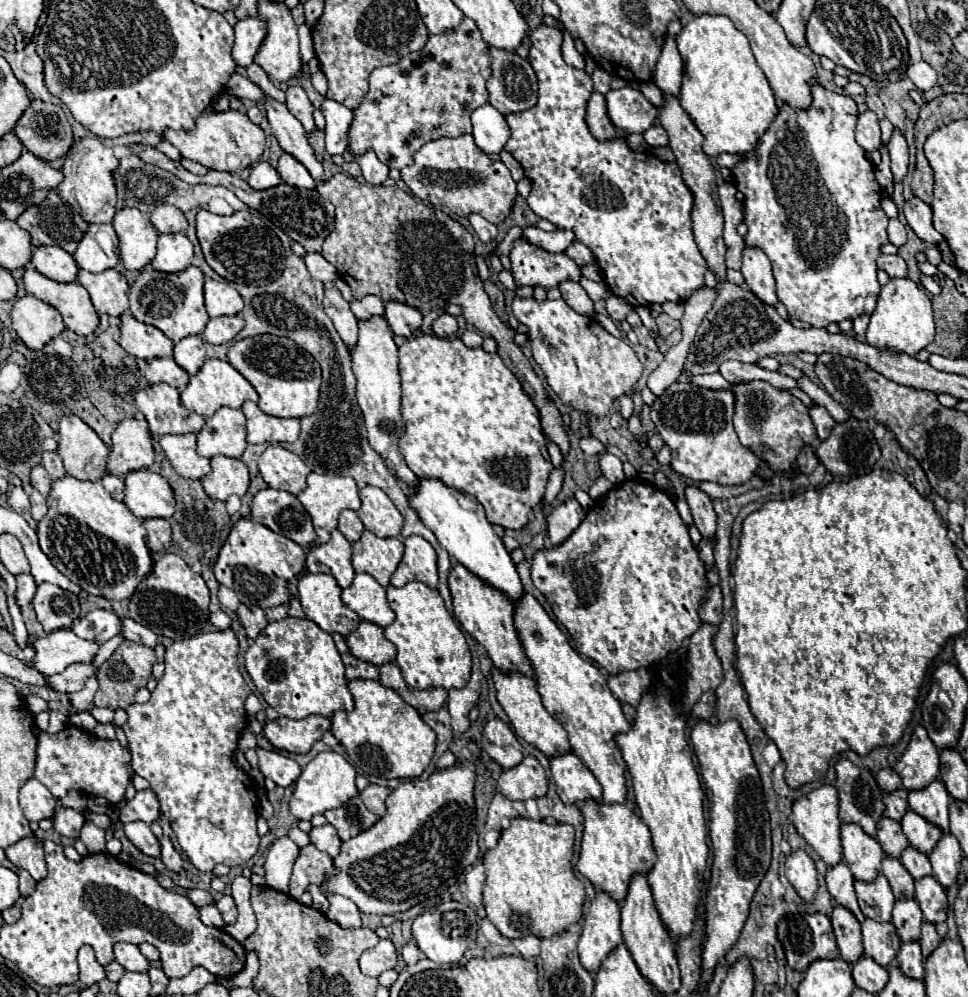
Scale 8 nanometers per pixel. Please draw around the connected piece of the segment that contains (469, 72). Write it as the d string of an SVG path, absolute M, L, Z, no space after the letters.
M463 18L463 22L443 34L429 36L427 44L419 52L411 52L397 64L389 64L383 68L375 68L371 72L371 88L365 96L363 104L355 110L355 120L349 132L349 152L353 156L363 154L367 148L373 148L377 158L389 168L405 168L413 164L413 154L429 140L443 136L463 136L471 132L471 112L487 102L485 82L491 76L491 58L487 56L487 42L481 38L479 28L471 18Z

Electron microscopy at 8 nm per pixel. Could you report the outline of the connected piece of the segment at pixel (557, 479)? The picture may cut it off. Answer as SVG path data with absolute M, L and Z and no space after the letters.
M555 468L549 476L549 482L547 482L547 492L543 496L543 502L549 504L557 498L559 490L561 490L561 484L563 484L563 476L565 476L565 468Z

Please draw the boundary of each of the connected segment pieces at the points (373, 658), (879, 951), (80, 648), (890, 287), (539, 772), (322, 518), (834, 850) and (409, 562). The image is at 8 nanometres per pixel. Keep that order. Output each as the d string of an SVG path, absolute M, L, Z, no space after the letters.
M361 622L359 628L347 636L349 652L373 666L383 666L393 662L397 656L397 648L385 638L383 628L373 622Z
M865 918L861 926L863 926L865 954L871 956L877 964L887 968L895 960L897 950L901 946L895 926L891 922L877 922L871 918Z
M55 630L45 638L33 642L35 648L35 668L45 674L59 674L71 664L89 664L99 644L93 640L83 640L73 634L73 630Z
M891 278L881 288L877 308L871 314L871 322L867 328L867 344L915 356L929 342L933 342L933 336L935 336L933 306L925 290L919 288L911 278Z
M525 756L499 778L499 790L509 800L541 798L547 794L547 774L535 756Z
M311 472L307 476L307 488L297 498L309 512L317 532L317 538L311 546L319 546L329 540L331 530L337 528L341 510L359 510L361 506L357 484L349 476L327 476Z
M823 784L809 794L797 798L791 806L791 820L797 828L797 832L807 840L807 844L823 858L827 866L835 866L839 860L843 860L841 854L841 840L839 840L839 796L837 790L831 784Z
M409 536L403 540L405 554L391 576L391 586L399 588L411 580L419 580L429 588L437 588L437 556L433 546L421 536Z

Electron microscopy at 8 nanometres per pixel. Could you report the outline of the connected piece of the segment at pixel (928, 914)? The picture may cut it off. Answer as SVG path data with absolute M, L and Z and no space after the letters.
M923 876L915 880L915 900L921 906L925 920L939 924L947 918L947 908L949 908L947 894L945 888L933 876Z

